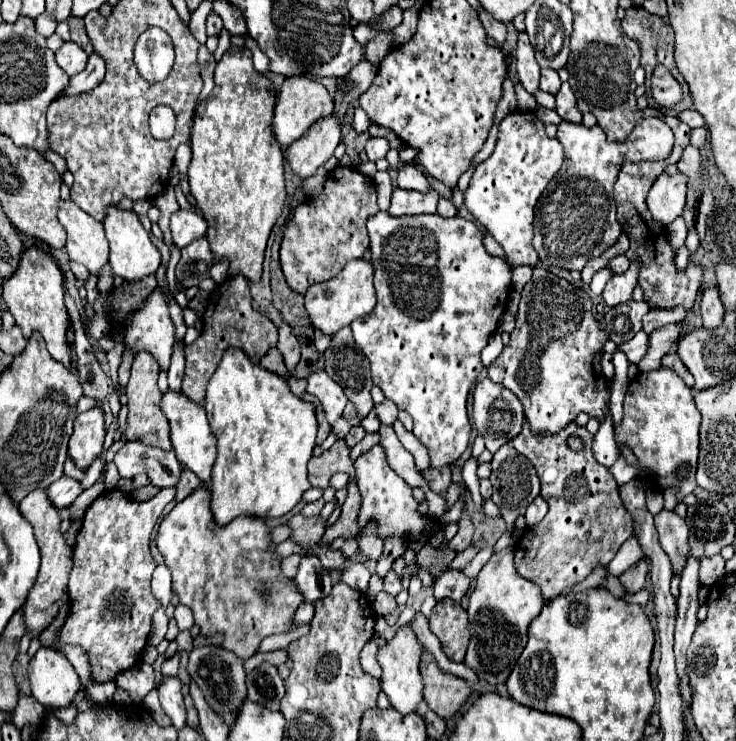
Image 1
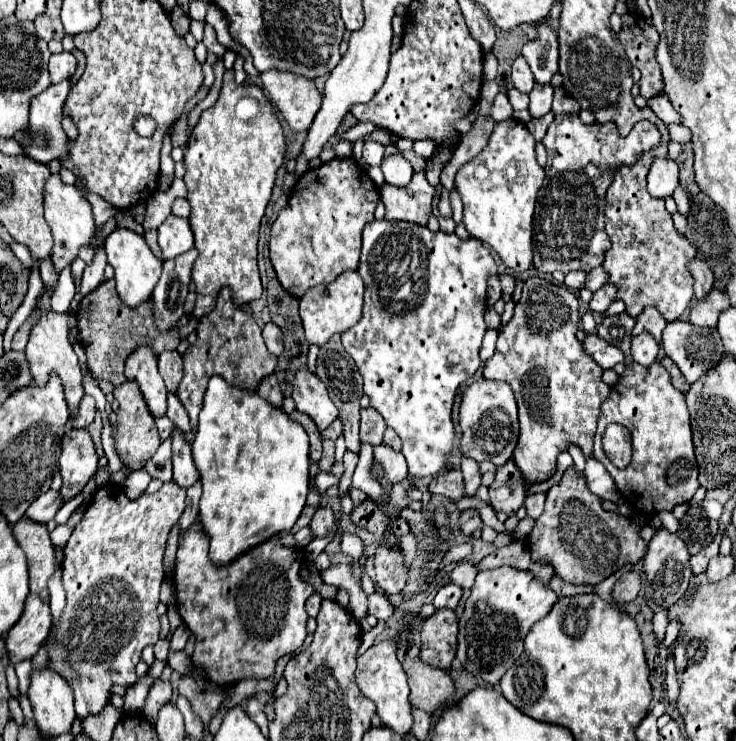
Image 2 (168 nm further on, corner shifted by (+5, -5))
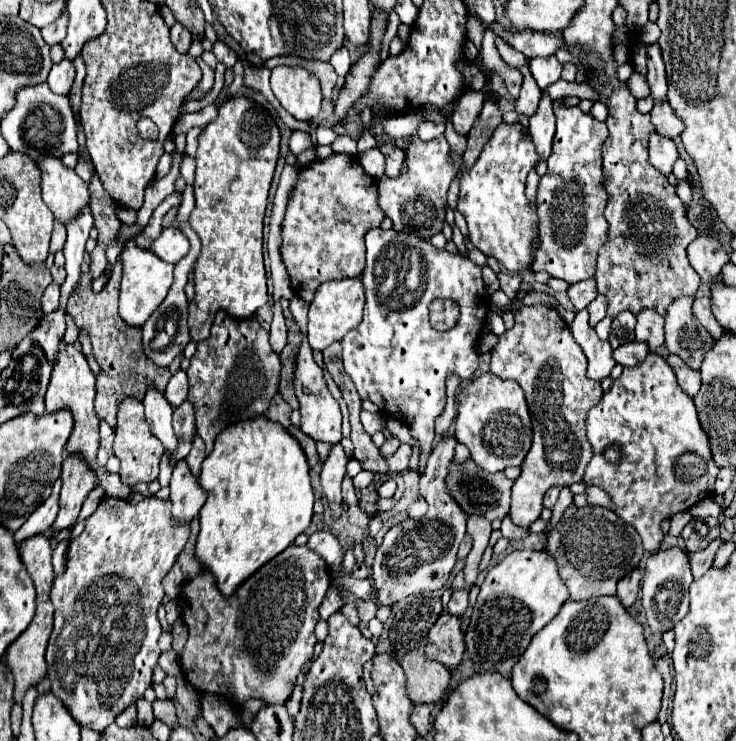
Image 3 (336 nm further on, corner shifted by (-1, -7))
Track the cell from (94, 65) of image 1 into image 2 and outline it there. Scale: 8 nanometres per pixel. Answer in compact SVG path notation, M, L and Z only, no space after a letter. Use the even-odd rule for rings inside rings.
M63 80L59 84L49 86L45 92L33 96L31 110L29 110L29 128L25 128L25 132L17 132L17 136L13 136L19 142L19 146L23 148L23 152L41 164L49 164L51 160L67 156L69 138L61 128L61 118L63 118L63 102L67 100L69 88L71 88L69 80Z

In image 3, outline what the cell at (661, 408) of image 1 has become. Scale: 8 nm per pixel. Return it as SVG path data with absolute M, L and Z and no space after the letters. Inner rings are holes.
M653 352L647 356L647 362L643 366L625 368L623 374L613 382L611 390L605 392L601 402L589 410L587 438L593 446L595 456L591 458L583 480L603 488L611 496L613 512L617 512L617 516L621 516L627 524L637 528L647 554L653 554L659 542L663 540L663 532L659 528L661 522L677 512L687 512L699 500L709 496L713 490L713 482L719 474L719 468L715 466L715 462L711 462L709 438L699 426L693 398L679 388L671 366L659 354ZM609 444L621 446L621 464L611 464L603 458L603 450Z

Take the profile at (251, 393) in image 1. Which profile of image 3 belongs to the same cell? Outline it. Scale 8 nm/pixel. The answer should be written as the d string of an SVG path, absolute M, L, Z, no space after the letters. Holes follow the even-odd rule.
M267 416L241 420L221 430L215 438L213 452L203 460L199 482L207 490L207 502L199 512L201 530L197 536L195 556L203 568L213 572L217 588L225 596L231 596L235 588L259 568L259 564L269 562L291 546L293 540L311 524L315 498L307 456L301 444L279 422L273 422Z

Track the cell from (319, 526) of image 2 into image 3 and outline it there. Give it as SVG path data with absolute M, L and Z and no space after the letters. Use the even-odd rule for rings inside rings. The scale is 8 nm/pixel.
M335 444L331 448L331 456L329 460L323 464L323 470L321 470L321 486L323 486L323 492L327 496L327 502L329 502L329 510L333 514L333 518L337 520L343 512L341 508L341 480L345 476L345 466L347 466L349 458L345 456L341 444Z

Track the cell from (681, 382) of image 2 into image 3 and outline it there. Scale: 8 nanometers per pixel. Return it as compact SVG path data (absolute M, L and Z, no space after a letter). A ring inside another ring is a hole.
M671 354L667 358L667 362L673 366L673 372L677 374L677 380L679 380L679 386L689 394L689 396L695 396L701 388L701 376L699 376L699 370L691 370L689 366L683 366L681 358Z

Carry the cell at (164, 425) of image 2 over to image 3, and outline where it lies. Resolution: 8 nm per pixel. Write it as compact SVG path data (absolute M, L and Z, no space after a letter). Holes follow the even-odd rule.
M165 451L160 461L160 472L158 476L159 483L161 487L169 486L170 479L172 476L172 468L169 467L169 455L168 452Z

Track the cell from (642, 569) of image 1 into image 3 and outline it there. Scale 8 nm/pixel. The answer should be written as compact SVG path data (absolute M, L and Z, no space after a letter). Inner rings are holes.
M633 570L631 574L627 574L625 578L619 580L619 584L617 584L617 598L621 600L621 604L625 608L629 608L629 606L635 604L637 594L639 594L639 586L641 586L641 574L639 574L639 570Z

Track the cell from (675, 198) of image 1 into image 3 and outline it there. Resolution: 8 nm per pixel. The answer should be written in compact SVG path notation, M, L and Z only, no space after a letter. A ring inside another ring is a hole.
M651 134L649 142L649 162L663 174L669 176L673 170L675 160L679 158L677 146L671 138L663 138L659 134Z

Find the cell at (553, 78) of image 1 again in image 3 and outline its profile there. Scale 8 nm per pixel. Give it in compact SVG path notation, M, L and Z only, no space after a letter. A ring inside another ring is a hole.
M543 94L537 112L529 118L529 134L535 142L537 154L541 158L549 158L551 154L551 142L555 134L555 114L553 114L553 100Z

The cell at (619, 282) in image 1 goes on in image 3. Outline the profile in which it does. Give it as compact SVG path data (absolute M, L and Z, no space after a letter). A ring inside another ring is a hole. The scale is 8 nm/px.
M601 294L587 306L589 308L589 322L591 322L591 326L595 326L599 320L603 320L605 318L605 314L607 314L607 298L603 298Z

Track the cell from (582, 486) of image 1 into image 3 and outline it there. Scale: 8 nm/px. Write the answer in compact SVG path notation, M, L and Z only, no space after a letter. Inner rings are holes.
M571 504L561 522L547 530L545 548L559 566L559 576L569 588L573 600L589 600L593 596L613 596L619 578L627 576L643 558L643 546L637 530L623 522L613 510L601 506L579 508Z

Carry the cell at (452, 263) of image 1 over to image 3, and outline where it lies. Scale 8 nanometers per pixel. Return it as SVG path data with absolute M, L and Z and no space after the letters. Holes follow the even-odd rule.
M373 228L365 234L365 242L367 242L367 266L361 274L365 286L365 310L361 324L355 330L347 332L347 336L341 340L343 364L347 374L351 374L357 392L363 400L371 400L373 404L379 406L381 412L391 414L393 418L401 418L407 424L411 438L419 446L419 474L423 474L425 464L435 448L433 424L437 416L443 412L447 400L445 392L447 376L455 374L461 380L469 380L475 376L479 368L477 344L489 312L489 294L481 278L481 266L477 266L467 256L437 250L429 240L423 240L407 232L395 232L393 228L391 230ZM405 272L421 272L419 282L413 284L411 288L405 288ZM435 298L457 298L461 318L455 324L455 328L447 332L437 332L431 328L429 304Z

